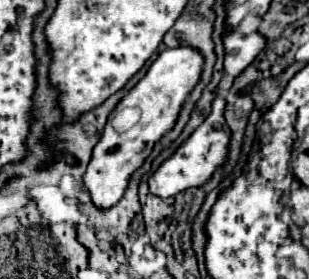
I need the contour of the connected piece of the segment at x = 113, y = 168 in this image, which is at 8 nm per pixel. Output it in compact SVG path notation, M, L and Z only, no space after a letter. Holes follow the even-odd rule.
M192 47L166 49L156 57L156 61L150 65L146 75L116 105L116 109L112 111L112 115L110 115L110 119L108 119L108 123L106 123L94 151L92 151L92 159L90 159L88 169L84 173L84 187L90 193L92 203L98 209L110 209L112 205L116 205L122 199L122 195L124 195L124 191L128 187L130 175L150 155L152 145L164 133L168 133L174 127L186 97L190 95L190 91L194 89L194 85L200 79L202 65L204 65L202 55ZM124 107L138 107L142 115L140 115L140 121L132 129L116 131L112 127L112 117L116 115L118 109L124 109Z

